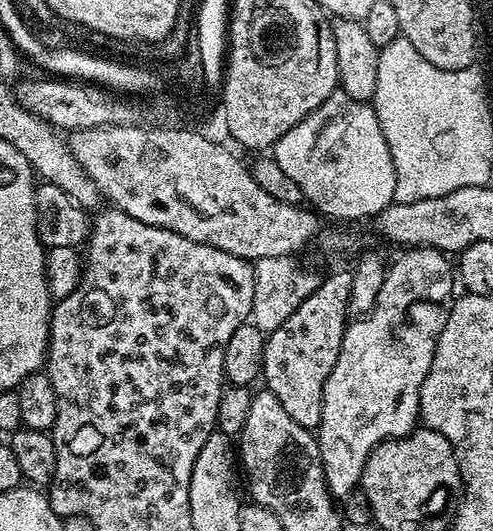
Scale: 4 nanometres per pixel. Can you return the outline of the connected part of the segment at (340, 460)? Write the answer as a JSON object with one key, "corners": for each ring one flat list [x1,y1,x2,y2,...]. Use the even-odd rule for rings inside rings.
{"corners":[[429,246,419,248,408,248,403,251,404,254,396,263,387,267,385,282,382,284,381,291,378,292,377,302,374,304,368,314,357,317,355,320,347,323,344,331,344,339,342,340,342,348,338,352,338,360,334,364,334,368,330,372,330,376,324,385,324,399,322,400,322,420,320,425,315,427,314,437,318,448,320,449,320,459,322,460,322,468,324,469,324,479,328,485,328,491,332,494,333,499,343,500,345,496,351,494,353,490,360,485,360,477,366,468,366,460,370,456,370,452,374,452,374,448,378,444,382,444,387,438,405,438,407,434,417,429,418,419,420,416,420,386,426,380,426,376,430,372,430,364,434,360,434,348,438,336,442,332,442,328,448,319,450,309,450,299,453,297,452,282,454,279,454,266,446,257,443,250,431,250]]}

